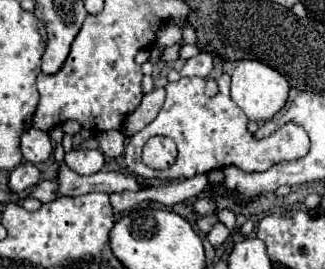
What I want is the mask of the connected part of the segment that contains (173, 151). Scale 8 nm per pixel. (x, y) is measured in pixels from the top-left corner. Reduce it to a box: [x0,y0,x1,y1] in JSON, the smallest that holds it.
[142,137,177,168]

